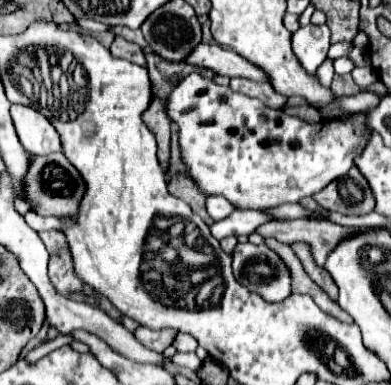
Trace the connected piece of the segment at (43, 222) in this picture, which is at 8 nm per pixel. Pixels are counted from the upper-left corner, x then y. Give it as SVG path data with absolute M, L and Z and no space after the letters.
M29 211L29 213L25 213L25 221L27 221L27 225L31 227L31 229L35 229L37 233L41 233L41 231L49 231L49 229L57 229L57 231L61 231L61 219L63 217L39 217L37 213L33 213L33 211Z

